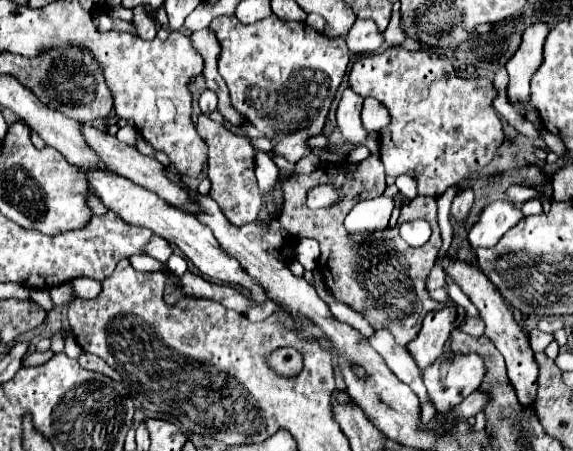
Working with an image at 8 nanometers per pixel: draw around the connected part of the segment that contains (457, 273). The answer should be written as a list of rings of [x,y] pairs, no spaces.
[[[447,257],[447,259],[443,259],[443,269],[467,293],[467,297],[471,299],[471,303],[477,307],[479,317],[485,321],[485,335],[493,341],[493,345],[505,357],[507,373],[509,373],[509,379],[513,383],[513,387],[515,387],[515,393],[517,393],[517,399],[519,399],[521,407],[533,407],[535,397],[537,397],[537,377],[539,377],[537,361],[533,357],[533,349],[529,345],[527,335],[523,333],[523,329],[513,319],[513,313],[505,305],[505,299],[495,289],[495,285],[481,273],[481,269],[477,265],[471,265],[471,263],[465,263],[465,261],[459,261],[459,259],[455,261],[455,259]]]

